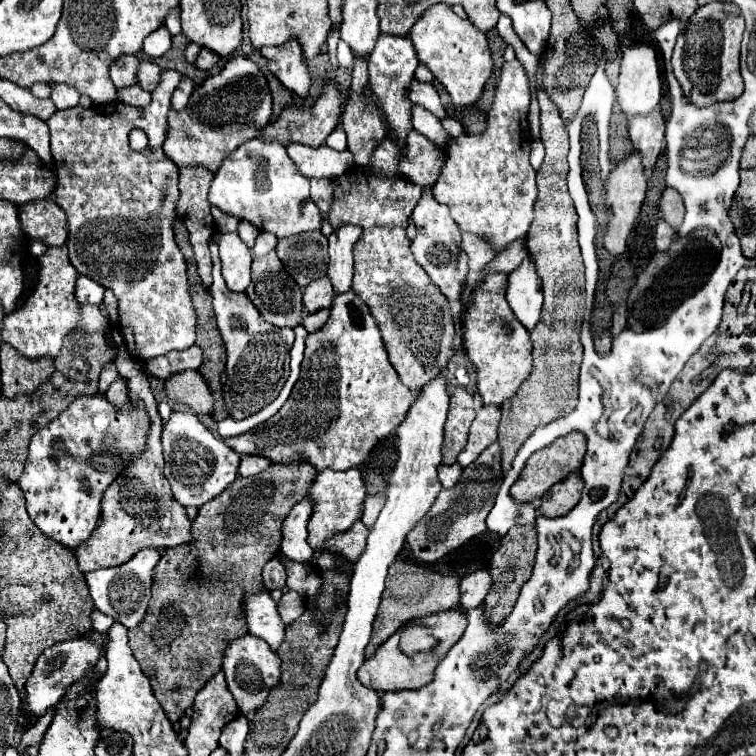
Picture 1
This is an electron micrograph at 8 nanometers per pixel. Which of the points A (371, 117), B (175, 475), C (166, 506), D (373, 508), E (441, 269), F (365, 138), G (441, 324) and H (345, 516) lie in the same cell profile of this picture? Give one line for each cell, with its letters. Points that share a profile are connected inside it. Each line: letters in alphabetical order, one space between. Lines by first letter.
A F
B
C
D
E
G
H

